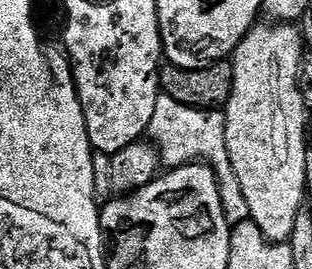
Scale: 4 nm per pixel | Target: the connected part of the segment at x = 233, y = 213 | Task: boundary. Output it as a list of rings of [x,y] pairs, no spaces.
[[[160,94],[157,106],[153,109],[153,122],[149,122],[147,127],[147,136],[159,152],[159,163],[164,169],[200,163],[215,171],[227,222],[234,226],[249,218],[249,202],[245,202],[245,190],[241,190],[241,182],[237,182],[233,162],[229,162],[229,146],[225,142],[226,125],[227,117],[222,111],[185,106]]]

